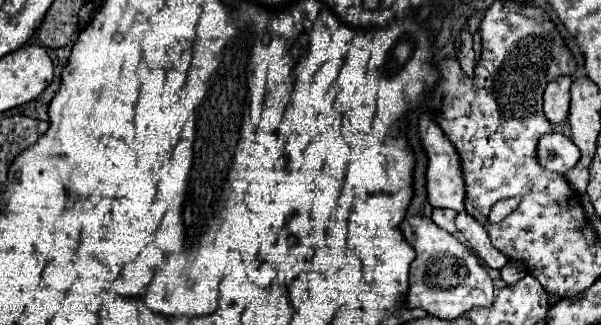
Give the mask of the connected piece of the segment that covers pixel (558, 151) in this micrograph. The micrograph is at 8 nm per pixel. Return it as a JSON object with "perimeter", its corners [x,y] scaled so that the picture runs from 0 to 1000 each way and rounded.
{"perimeter":[[[907,412],[894,443],[894,492],[907,523],[943,535],[963,492],[963,455],[937,412]]]}

